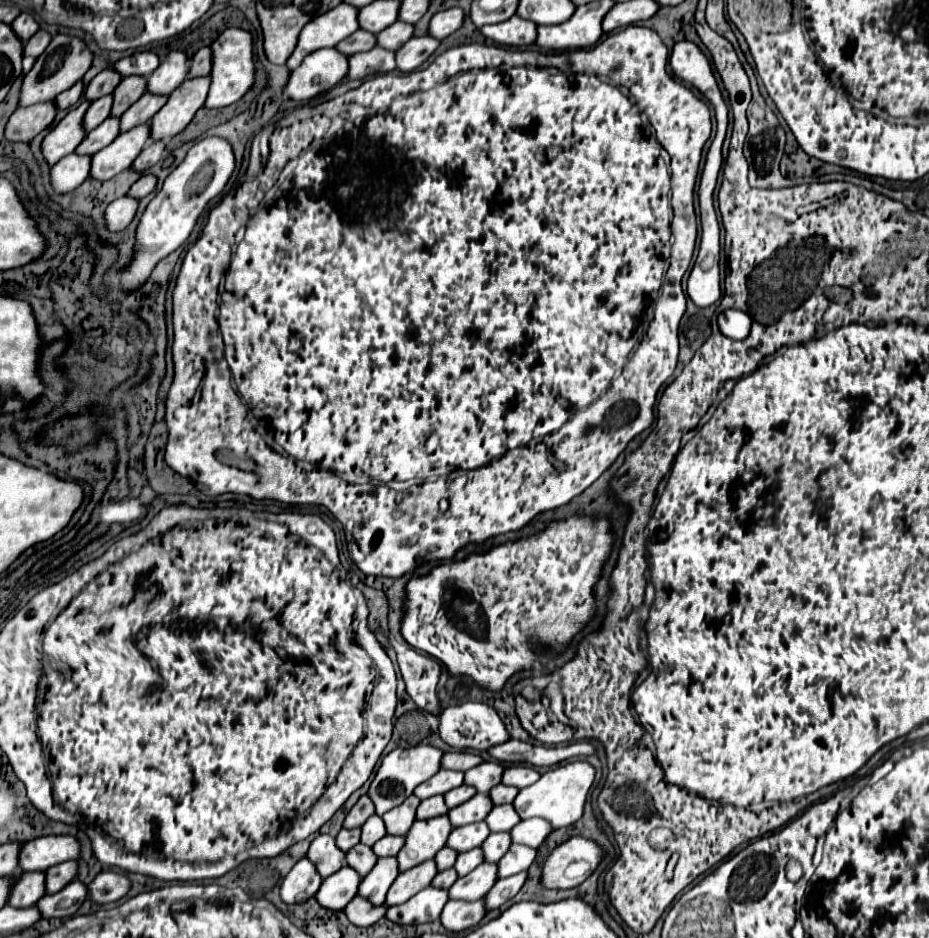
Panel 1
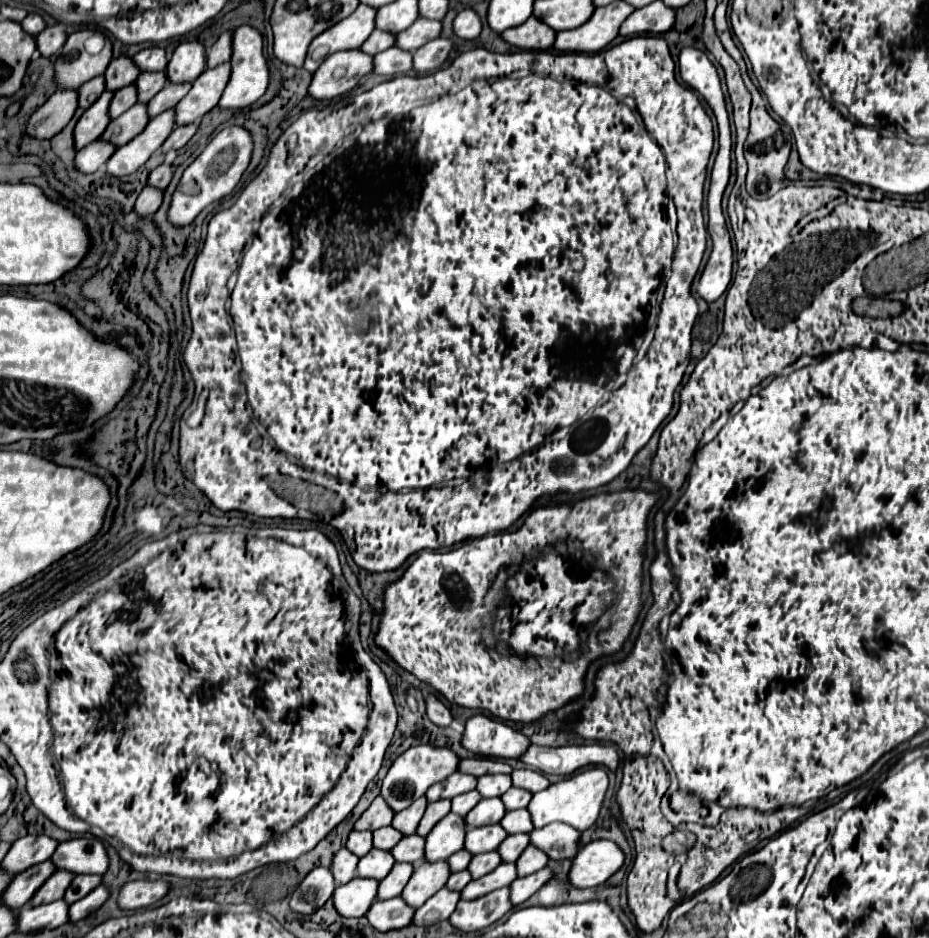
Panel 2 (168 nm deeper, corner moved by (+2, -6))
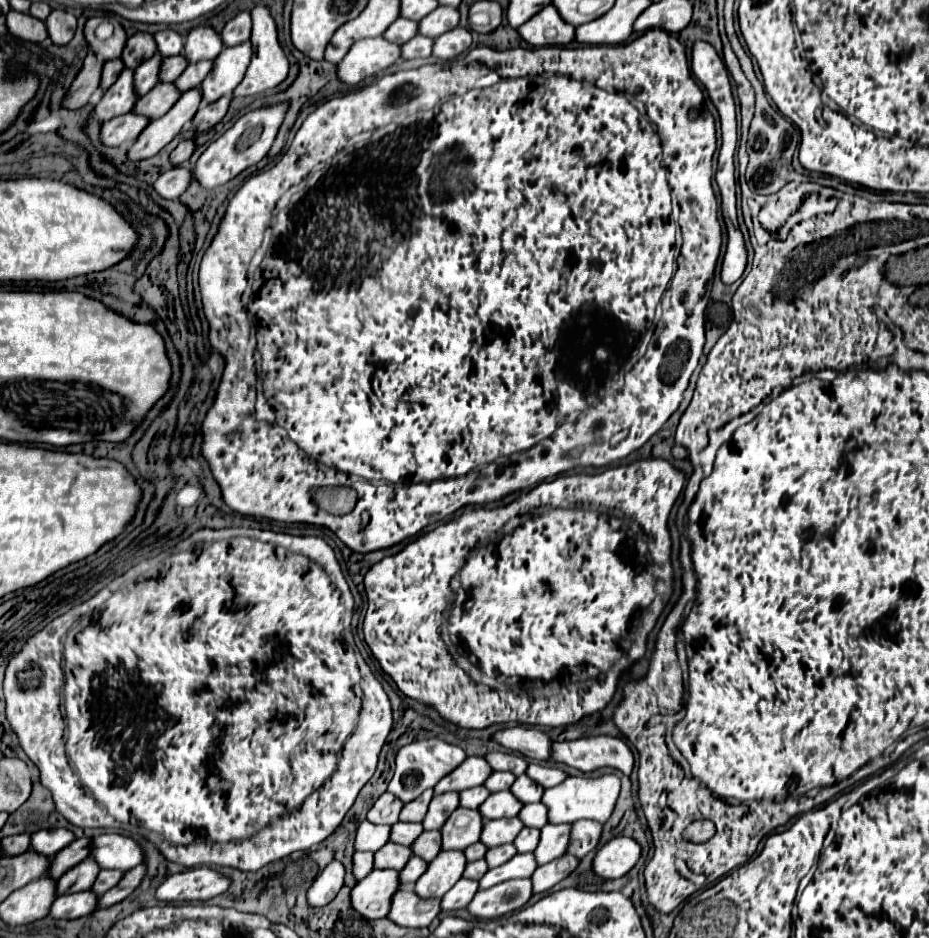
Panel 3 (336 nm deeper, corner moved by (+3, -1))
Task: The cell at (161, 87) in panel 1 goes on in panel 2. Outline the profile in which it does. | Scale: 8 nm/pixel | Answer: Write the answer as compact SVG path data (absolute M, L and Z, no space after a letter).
M186 41L176 47L166 71L168 71L168 81L186 83L186 79L190 81L198 79L198 75L204 73L204 69L206 69L204 45L198 41Z

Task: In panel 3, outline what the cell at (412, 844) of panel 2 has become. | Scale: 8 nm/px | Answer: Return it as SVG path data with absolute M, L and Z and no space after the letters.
M423 832L417 842L413 842L411 850L419 858L425 858L425 862L431 862L441 850L441 832Z

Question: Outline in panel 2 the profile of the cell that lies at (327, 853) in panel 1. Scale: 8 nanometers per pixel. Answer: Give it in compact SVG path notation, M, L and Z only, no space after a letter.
M342 847L342 851L338 851L338 855L334 857L334 863L330 867L330 871L334 873L334 879L336 879L338 885L344 885L344 883L348 883L356 877L358 861L360 861L360 857L350 853L346 847Z

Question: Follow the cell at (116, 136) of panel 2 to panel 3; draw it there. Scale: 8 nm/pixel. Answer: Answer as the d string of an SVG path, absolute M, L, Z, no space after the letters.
M157 84L153 90L149 90L149 94L141 96L135 106L133 106L133 114L149 114L149 120L157 120L161 118L179 98L179 92L173 84Z

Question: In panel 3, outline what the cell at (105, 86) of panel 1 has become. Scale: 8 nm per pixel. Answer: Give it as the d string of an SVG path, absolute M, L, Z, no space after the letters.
M135 34L127 40L125 50L121 54L121 60L125 68L135 70L141 62L151 58L155 54L155 40L151 34Z

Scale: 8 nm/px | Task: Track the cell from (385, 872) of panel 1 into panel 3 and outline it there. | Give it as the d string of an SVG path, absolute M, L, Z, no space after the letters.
M411 856L409 862L405 864L405 870L399 872L399 878L401 878L401 884L409 884L409 882L415 882L427 868L427 862L421 860L419 856Z

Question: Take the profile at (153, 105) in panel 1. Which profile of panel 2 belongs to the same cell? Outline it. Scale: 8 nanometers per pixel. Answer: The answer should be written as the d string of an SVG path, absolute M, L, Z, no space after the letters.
M168 83L150 103L148 103L148 107L150 107L150 117L156 117L156 115L160 115L162 111L166 111L166 109L172 109L172 107L176 107L176 103L182 99L182 97L186 97L186 93L192 89L192 83Z

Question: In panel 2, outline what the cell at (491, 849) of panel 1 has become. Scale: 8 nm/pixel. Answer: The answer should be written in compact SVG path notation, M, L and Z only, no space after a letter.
M526 833L510 835L508 839L502 841L502 845L498 847L498 853L502 855L504 861L516 861L528 845L530 845L530 835L526 835Z

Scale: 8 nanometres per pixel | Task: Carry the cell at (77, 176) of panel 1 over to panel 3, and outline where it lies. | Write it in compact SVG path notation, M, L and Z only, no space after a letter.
M123 114L117 118L111 118L101 126L99 140L107 148L119 148L123 142L133 140L141 134L141 130L149 124L147 118L137 116L137 114Z

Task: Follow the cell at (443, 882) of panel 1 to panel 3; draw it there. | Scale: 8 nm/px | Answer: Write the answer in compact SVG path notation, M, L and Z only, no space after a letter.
M477 860L477 862L467 862L463 876L469 878L469 880L479 880L485 872L487 872L487 862L485 860Z

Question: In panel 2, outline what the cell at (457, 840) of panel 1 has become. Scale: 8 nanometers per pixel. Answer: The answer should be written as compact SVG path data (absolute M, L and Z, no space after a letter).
M486 825L486 827L476 827L468 829L466 833L466 843L464 847L470 853L486 853L498 849L498 845L508 837L508 833L500 825Z

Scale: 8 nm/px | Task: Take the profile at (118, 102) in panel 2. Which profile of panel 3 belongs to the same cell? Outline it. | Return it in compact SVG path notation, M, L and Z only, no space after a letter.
M155 54L153 58L145 60L139 68L135 68L135 76L133 76L133 86L137 90L137 96L147 94L155 84L157 84L157 72L159 72L159 64L161 64L161 56Z

